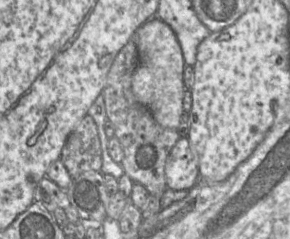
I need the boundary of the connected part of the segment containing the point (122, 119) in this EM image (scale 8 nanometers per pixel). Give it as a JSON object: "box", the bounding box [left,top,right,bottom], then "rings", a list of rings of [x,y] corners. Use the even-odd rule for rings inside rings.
{"box":[103,36,180,196],"rings":[[[133,36],[119,50],[108,72],[103,88],[106,114],[114,125],[115,137],[120,141],[124,151],[124,158],[120,163],[124,174],[134,183],[142,184],[151,195],[162,196],[167,189],[166,161],[180,135],[177,130],[158,124],[152,113],[134,96],[131,84],[137,66],[138,49]]]}

